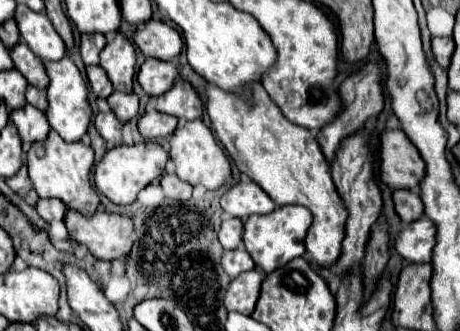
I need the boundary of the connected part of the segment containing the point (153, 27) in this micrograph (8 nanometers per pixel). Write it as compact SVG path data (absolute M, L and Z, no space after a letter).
M160 20L144 22L142 28L136 28L132 40L144 56L158 60L174 60L182 50L180 34Z

